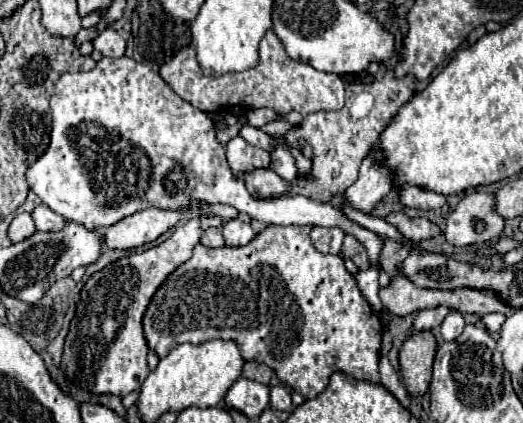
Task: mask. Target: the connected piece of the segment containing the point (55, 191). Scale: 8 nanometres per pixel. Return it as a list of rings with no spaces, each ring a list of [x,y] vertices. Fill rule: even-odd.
[[[103,57],[95,69],[65,73],[55,83],[51,95],[51,115],[53,131],[51,143],[43,157],[37,159],[27,169],[27,181],[31,191],[35,191],[41,201],[65,217],[71,223],[85,225],[87,229],[109,227],[133,213],[145,209],[171,209],[179,211],[191,205],[191,201],[203,201],[209,205],[233,205],[237,211],[247,213],[249,217],[263,221],[267,225],[319,225],[319,227],[343,227],[345,233],[355,235],[367,249],[371,267],[359,271],[355,281],[359,285],[365,301],[377,311],[383,311],[379,301],[379,249],[381,239],[377,233],[349,221],[343,211],[329,203],[319,203],[303,195],[283,195],[283,199],[251,199],[243,181],[233,179],[231,169],[227,167],[225,147],[215,139],[215,123],[211,117],[189,101],[181,99],[163,79],[155,73],[150,64],[137,62],[131,57],[109,59]]]

